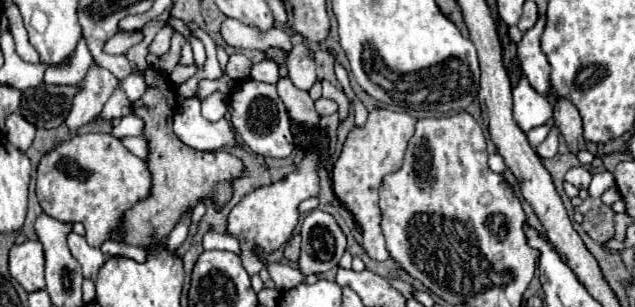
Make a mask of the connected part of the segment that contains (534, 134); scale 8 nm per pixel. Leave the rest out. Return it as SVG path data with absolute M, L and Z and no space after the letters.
M547 122L547 124L543 124L543 126L537 126L537 128L529 130L529 132L527 132L527 138L529 138L531 146L539 146L539 144L547 138L549 128L551 128L551 122Z

